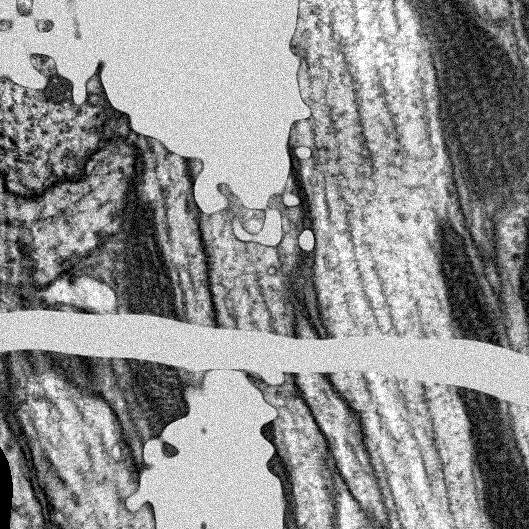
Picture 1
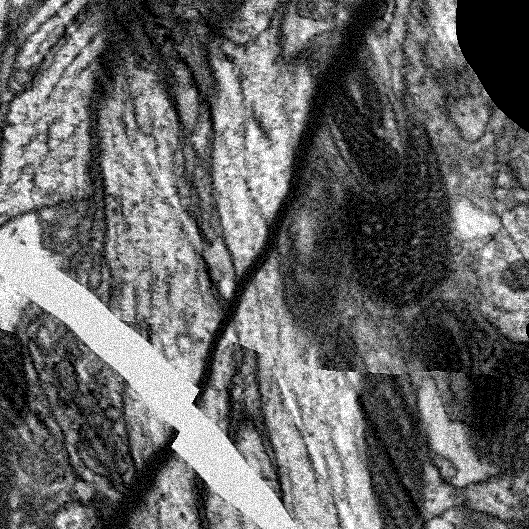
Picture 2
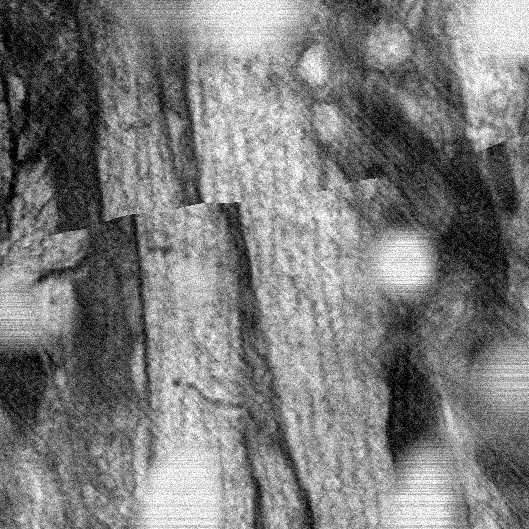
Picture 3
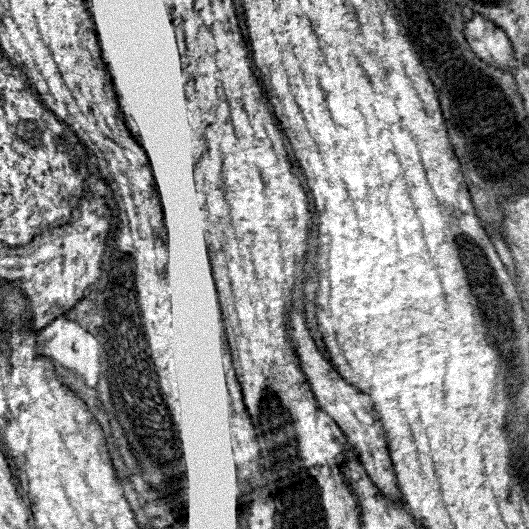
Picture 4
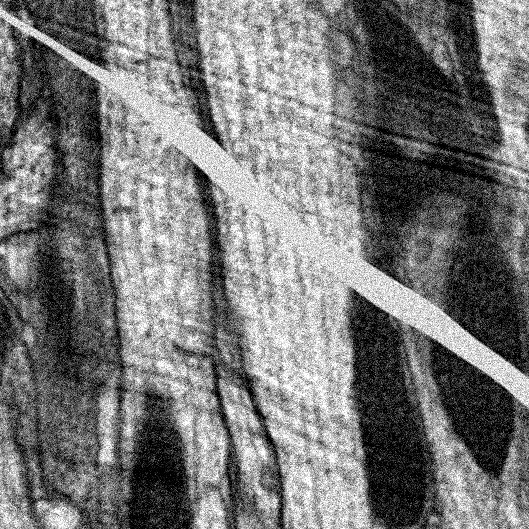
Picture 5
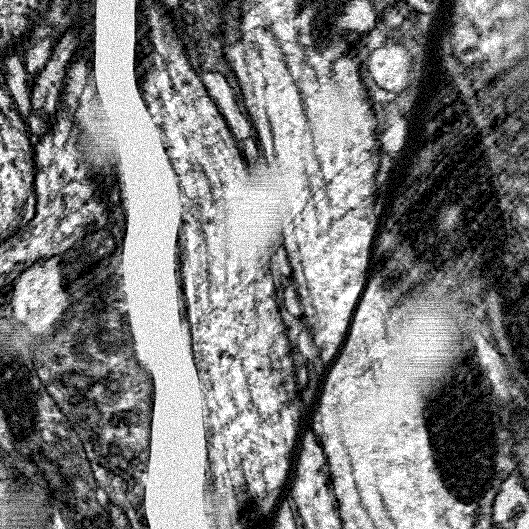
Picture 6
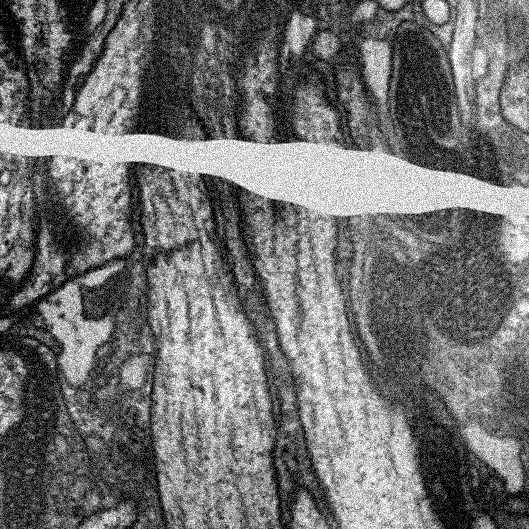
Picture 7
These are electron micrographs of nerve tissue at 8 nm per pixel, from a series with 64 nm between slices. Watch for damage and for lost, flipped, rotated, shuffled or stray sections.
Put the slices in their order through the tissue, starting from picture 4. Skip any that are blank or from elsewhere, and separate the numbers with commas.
4, 1, 5, 3, 6, 2, 7

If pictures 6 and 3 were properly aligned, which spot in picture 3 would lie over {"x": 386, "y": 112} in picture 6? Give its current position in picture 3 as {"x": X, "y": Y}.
{"x": 327, "y": 168}

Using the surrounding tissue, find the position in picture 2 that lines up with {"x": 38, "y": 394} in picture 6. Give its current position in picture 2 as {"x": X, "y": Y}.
{"x": 32, "y": 380}

